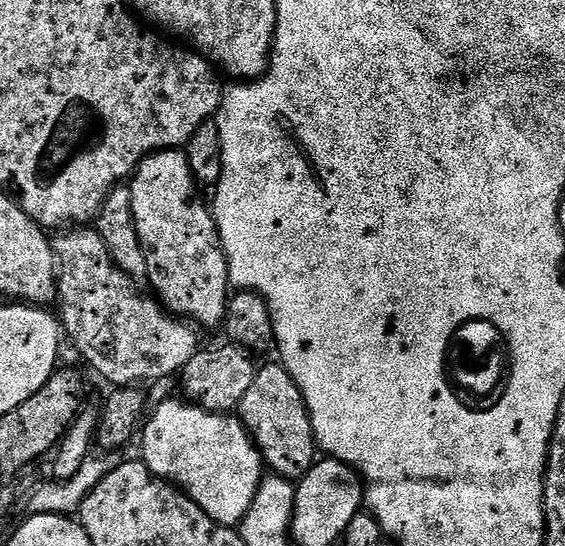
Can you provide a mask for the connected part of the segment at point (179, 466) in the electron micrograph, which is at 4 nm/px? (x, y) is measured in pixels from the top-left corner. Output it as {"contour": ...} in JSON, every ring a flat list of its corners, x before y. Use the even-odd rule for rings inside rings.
{"contour":[[179,397,165,400,157,410,150,412,148,419,141,427,142,462,147,464,154,475,182,489,197,506,209,513,209,517,213,517,213,521,226,527,238,528,249,513,265,474,262,454,251,432,243,426,243,420,234,414,220,413]]}

